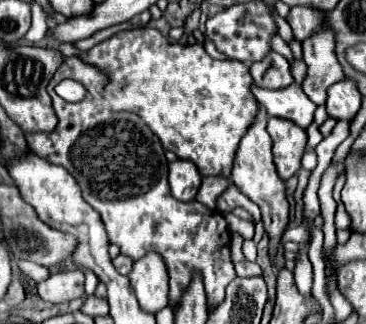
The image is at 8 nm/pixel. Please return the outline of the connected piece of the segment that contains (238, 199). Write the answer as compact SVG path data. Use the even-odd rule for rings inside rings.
M231 183L231 185L217 197L217 211L221 211L221 213L225 215L225 213L227 213L228 205L237 205L237 207L247 209L247 211L253 215L255 221L261 219L261 211L259 211L259 207L257 207L249 197L245 197L233 183Z

